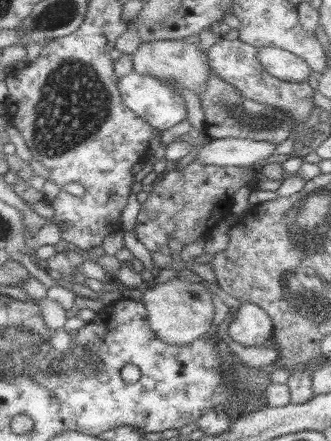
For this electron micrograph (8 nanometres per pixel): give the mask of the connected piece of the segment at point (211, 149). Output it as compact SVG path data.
M249 138L212 139L196 153L196 162L216 167L250 167L274 154L277 144Z

